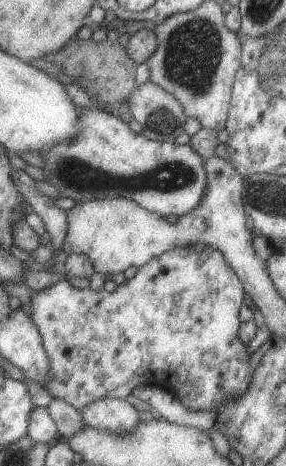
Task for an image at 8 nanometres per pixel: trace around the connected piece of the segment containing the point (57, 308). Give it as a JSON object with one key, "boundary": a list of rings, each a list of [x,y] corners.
{"boundary":[[[186,244],[179,245],[171,252],[155,257],[144,267],[135,273],[132,279],[125,284],[119,285],[115,291],[93,291],[93,289],[75,289],[67,279],[67,275],[59,274],[62,279],[51,288],[44,291],[33,291],[31,293],[31,317],[36,327],[40,330],[44,338],[44,347],[52,362],[52,371],[55,373],[53,380],[47,385],[53,398],[63,400],[77,411],[85,410],[96,400],[118,398],[127,399],[135,387],[159,385],[172,392],[185,408],[194,411],[211,410],[217,411],[229,398],[243,396],[252,385],[255,369],[252,367],[252,355],[249,347],[241,340],[240,328],[242,320],[240,310],[243,307],[243,297],[245,297],[244,283],[241,282],[240,275],[229,264],[228,258],[214,246],[206,244]]]}

